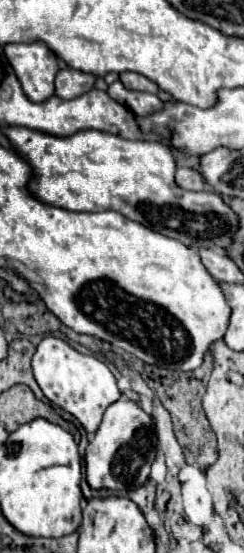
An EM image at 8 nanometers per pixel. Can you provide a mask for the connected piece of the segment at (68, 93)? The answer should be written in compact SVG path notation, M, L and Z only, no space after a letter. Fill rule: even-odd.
M68 67L56 75L56 95L62 99L72 99L90 91L94 83L96 83L96 75Z

